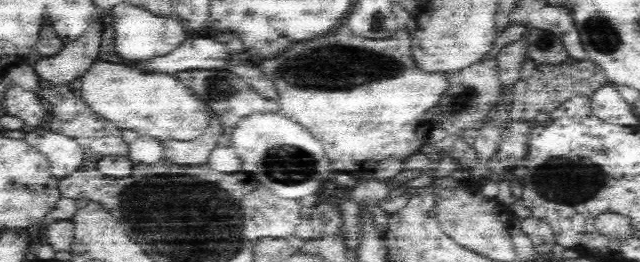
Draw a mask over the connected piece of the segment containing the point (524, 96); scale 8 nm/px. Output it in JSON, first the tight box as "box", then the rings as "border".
{"box":[501,57,608,139],"border":[[[567,57],[565,62],[559,64],[559,66],[551,66],[550,64],[543,64],[536,66],[535,74],[531,75],[531,78],[527,78],[524,85],[518,85],[515,87],[515,96],[513,96],[513,104],[511,104],[511,120],[507,122],[505,130],[501,132],[501,139],[506,137],[508,133],[508,124],[515,119],[523,119],[523,121],[529,121],[536,123],[541,118],[548,117],[558,106],[561,106],[567,99],[577,96],[593,96],[597,90],[603,88],[608,84],[607,77],[604,75],[603,70],[600,69],[594,62],[589,59],[572,60],[571,57]]]}

